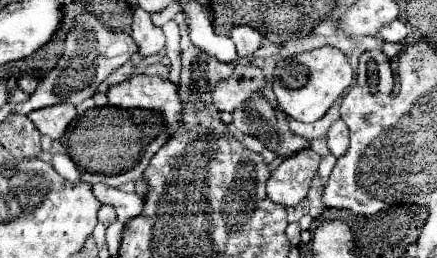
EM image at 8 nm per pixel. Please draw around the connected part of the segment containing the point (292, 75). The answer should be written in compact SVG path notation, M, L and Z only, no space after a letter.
M320 47L278 61L272 79L274 95L278 99L280 109L290 119L302 123L318 121L332 107L332 103L350 87L350 83L352 83L352 67L348 63L348 57L334 47Z

